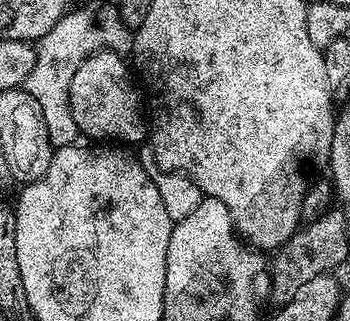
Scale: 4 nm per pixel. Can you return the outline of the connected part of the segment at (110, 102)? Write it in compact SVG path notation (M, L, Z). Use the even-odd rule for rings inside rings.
M99 50L91 54L74 72L74 80L70 80L70 112L74 116L74 124L85 139L99 140L104 144L128 144L124 142L140 142L146 138L146 110L142 105L142 94L132 83L133 71L124 63L125 59L112 50Z

